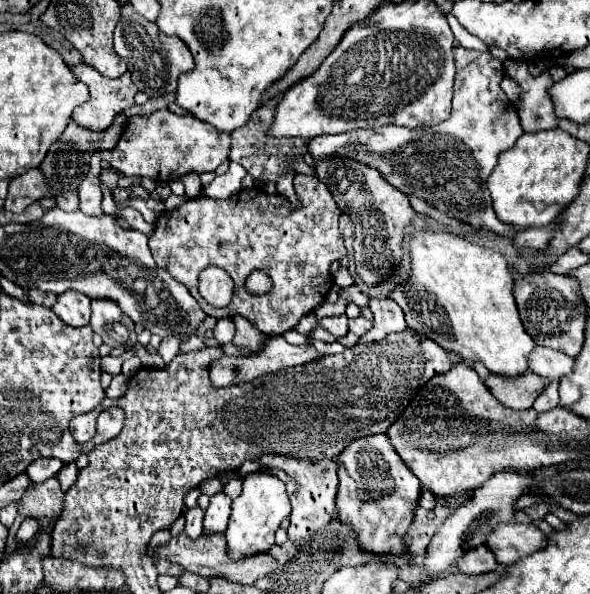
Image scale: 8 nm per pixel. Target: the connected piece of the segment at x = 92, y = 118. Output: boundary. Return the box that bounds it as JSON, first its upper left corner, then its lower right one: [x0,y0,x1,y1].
[71,63,137,131]

